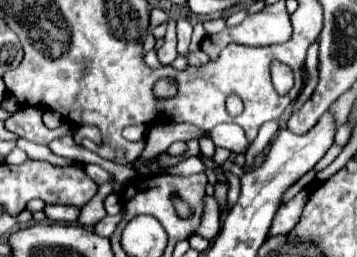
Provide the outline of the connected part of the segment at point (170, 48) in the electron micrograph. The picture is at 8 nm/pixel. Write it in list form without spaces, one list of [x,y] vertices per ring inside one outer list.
[[[175,20],[167,22],[167,34],[165,34],[165,44],[161,50],[157,50],[157,58],[161,64],[171,64],[177,56],[177,38],[175,38]]]

